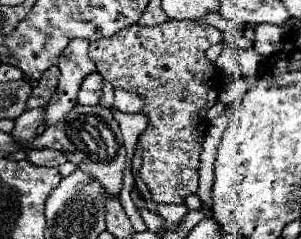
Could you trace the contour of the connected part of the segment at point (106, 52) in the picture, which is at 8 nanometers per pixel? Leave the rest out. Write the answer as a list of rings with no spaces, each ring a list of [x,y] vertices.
[[[169,19],[157,27],[125,27],[107,39],[93,41],[89,47],[89,55],[97,65],[97,71],[109,81],[113,87],[131,91],[139,95],[145,105],[141,109],[143,115],[149,117],[147,131],[139,135],[141,145],[141,179],[151,191],[151,199],[155,203],[183,203],[187,195],[197,193],[199,179],[199,155],[203,151],[205,133],[209,127],[207,111],[215,105],[219,97],[217,87],[223,87],[223,77],[217,67],[205,57],[205,51],[211,45],[221,43],[223,33],[217,27],[199,21],[175,21]]]

